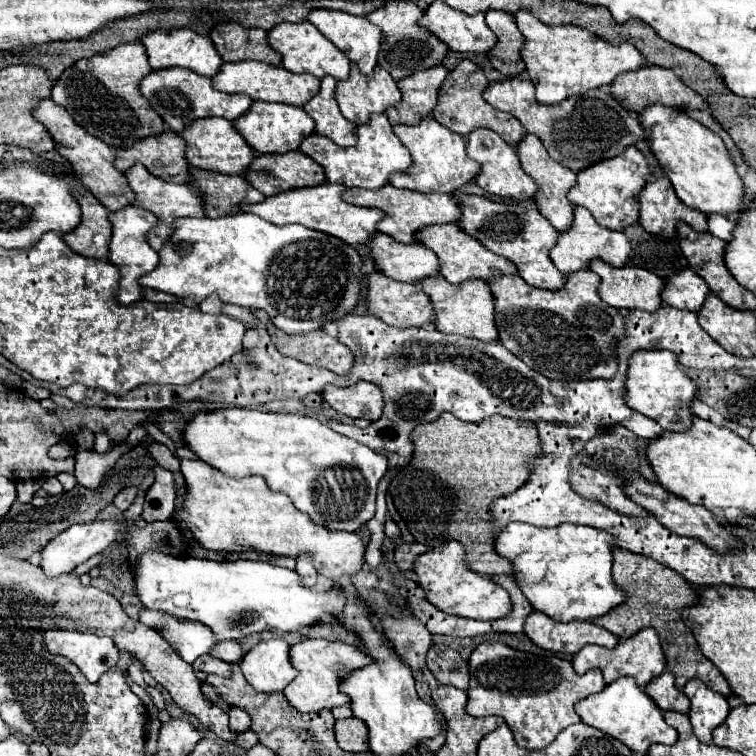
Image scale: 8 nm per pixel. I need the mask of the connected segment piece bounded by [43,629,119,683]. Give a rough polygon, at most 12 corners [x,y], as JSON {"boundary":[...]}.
{"boundary":[[47,631],[43,647],[67,657],[89,683],[115,667],[109,637]]}

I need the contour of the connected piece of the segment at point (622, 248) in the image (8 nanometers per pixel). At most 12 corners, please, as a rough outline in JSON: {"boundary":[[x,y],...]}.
{"boundary":[[585,207],[549,257],[563,275],[591,259],[623,267],[625,233],[601,227]]}

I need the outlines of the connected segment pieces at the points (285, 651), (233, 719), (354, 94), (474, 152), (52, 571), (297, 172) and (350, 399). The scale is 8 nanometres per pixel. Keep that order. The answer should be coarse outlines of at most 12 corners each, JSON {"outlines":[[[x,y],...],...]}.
{"outlines":[[[283,639],[257,643],[239,667],[259,693],[295,679]],[[239,707],[229,709],[229,727],[237,733],[249,729],[249,715]],[[355,63],[337,81],[335,101],[347,121],[365,123],[399,103],[385,69],[363,75]],[[473,129],[467,155],[475,183],[499,197],[531,199],[535,181],[495,131]],[[125,523],[71,525],[41,549],[41,569],[59,577],[115,543]],[[301,151],[259,155],[245,179],[263,195],[325,183]],[[359,381],[327,385],[321,395],[351,419],[377,421],[383,413],[379,387]]]}

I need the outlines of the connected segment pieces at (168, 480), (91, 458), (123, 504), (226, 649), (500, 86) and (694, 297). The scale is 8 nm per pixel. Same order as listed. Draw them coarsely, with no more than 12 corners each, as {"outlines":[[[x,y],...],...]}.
{"outlines":[[[157,467],[155,483],[145,495],[147,523],[171,519],[175,481]],[[79,451],[75,457],[77,485],[97,489],[113,467],[101,455]],[[125,487],[115,495],[113,505],[127,511],[137,487]],[[223,641],[209,655],[227,663],[239,663],[245,655],[239,643]],[[529,79],[483,99],[575,173],[645,139],[603,89],[541,105]],[[691,269],[667,279],[661,299],[699,311],[707,283]]]}

